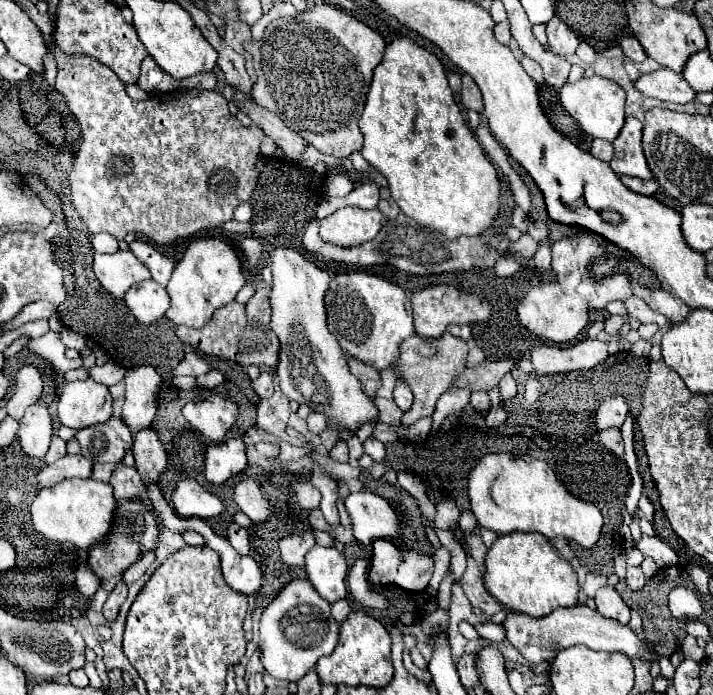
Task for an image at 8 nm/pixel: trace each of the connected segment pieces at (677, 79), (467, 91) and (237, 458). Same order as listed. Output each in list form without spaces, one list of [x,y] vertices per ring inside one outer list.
[[[668,68],[642,74],[634,82],[634,86],[644,96],[650,96],[656,100],[666,100],[666,102],[676,102],[676,104],[686,104],[694,100],[694,90],[688,86],[688,82],[680,74]]]
[[[462,74],[462,92],[460,92],[460,100],[462,100],[462,106],[466,110],[474,110],[474,112],[482,112],[482,94],[476,86],[476,82],[468,76],[468,74]]]
[[[230,438],[222,444],[212,444],[206,450],[204,474],[212,484],[224,484],[232,476],[244,472],[246,462],[246,446],[240,438]]]

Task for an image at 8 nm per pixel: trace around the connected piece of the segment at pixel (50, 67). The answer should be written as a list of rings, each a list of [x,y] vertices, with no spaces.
[[[49,51],[44,56],[43,64],[44,64],[44,76],[46,76],[46,80],[48,80],[50,84],[55,84],[56,72],[58,72],[58,68],[56,68],[56,61],[51,51]]]

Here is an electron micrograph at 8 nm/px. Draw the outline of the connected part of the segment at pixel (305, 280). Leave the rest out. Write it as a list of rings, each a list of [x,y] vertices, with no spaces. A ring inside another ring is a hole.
[[[276,248],[272,252],[272,320],[270,328],[280,340],[280,358],[276,374],[280,390],[298,404],[308,404],[312,410],[330,418],[330,428],[320,434],[322,444],[332,450],[338,442],[338,428],[350,428],[356,432],[364,422],[376,420],[378,410],[372,400],[362,392],[358,378],[350,372],[344,350],[326,324],[324,296],[330,286],[330,278],[324,270],[308,262],[302,254],[290,248]]]

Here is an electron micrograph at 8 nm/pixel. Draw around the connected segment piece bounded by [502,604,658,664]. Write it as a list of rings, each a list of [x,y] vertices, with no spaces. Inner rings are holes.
[[[576,604],[570,608],[556,608],[552,614],[542,616],[542,618],[534,618],[522,612],[508,612],[506,620],[502,622],[504,630],[506,630],[506,638],[510,644],[514,644],[520,654],[534,664],[540,664],[542,660],[552,660],[556,658],[556,654],[564,648],[570,646],[588,646],[592,650],[606,650],[606,652],[622,652],[626,656],[640,656],[646,662],[650,662],[650,652],[654,652],[654,656],[658,658],[654,646],[650,642],[642,642],[632,630],[630,626],[622,626],[616,620],[608,620],[604,616],[600,616],[596,610],[590,610],[586,604]]]

